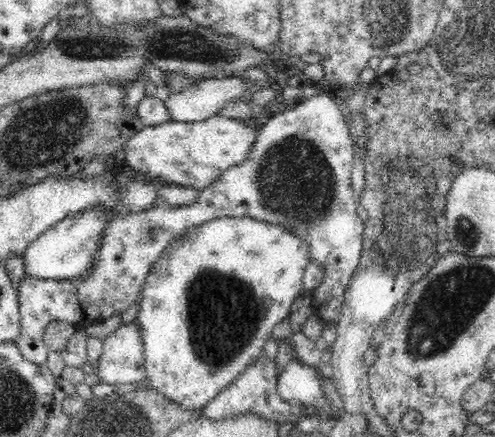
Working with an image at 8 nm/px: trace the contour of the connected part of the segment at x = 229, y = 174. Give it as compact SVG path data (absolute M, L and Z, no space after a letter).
M325 89L316 95L298 99L286 110L278 114L270 114L261 125L260 134L252 144L248 160L229 168L204 191L198 192L198 199L184 206L154 207L116 216L106 226L102 236L102 246L98 248L98 262L88 271L86 278L78 280L42 279L26 275L19 284L19 311L21 314L21 331L15 338L19 351L26 360L45 366L49 348L43 341L45 328L52 321L66 321L73 325L88 326L102 322L113 314L121 315L139 299L140 290L146 284L146 278L162 256L162 252L188 228L210 222L218 218L256 219L270 224L284 226L284 229L296 233L310 245L310 261L324 265L326 274L318 288L312 291L312 307L320 321L326 326L336 326L341 317L346 290L352 276L358 268L364 240L364 221L356 213L356 198L352 190L352 168L354 168L354 142L349 125L338 108L339 95L334 89Z

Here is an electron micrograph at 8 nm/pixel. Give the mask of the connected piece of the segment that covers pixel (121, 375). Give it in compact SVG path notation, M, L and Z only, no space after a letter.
M135 321L120 325L103 340L103 352L96 375L113 386L138 384L147 378L140 325Z

